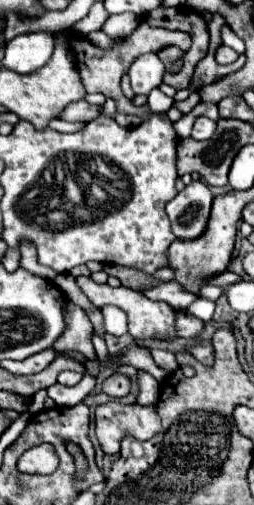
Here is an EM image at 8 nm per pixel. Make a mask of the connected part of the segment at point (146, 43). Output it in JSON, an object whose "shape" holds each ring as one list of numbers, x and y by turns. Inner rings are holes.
{"shape":[[141,22,141,24,133,30,133,34,131,34,129,38,125,38,125,40,121,40,121,42,115,42,111,50,101,50,101,48,95,46,87,36,83,36,83,34,79,34,79,32,75,32,75,30,67,30,67,44,69,44,69,50,71,50,73,58,75,58,75,66,77,66,77,70,79,70,79,78,81,78,81,82,83,82,83,86,85,86,87,92,101,92,101,94,105,94,107,98,113,98,113,100,117,102,117,112,141,116,145,121,149,120,153,115,168,118,167,113,152,114,148,104,140,107,133,106,133,102,123,96,121,86,119,86,119,80,121,80,121,76,127,72,127,68,131,66,131,62,133,62,137,56,147,54,147,52,159,52,161,48,171,46,171,44,165,44,167,32,173,32,173,30,153,28,153,26,145,24,145,22]]}

